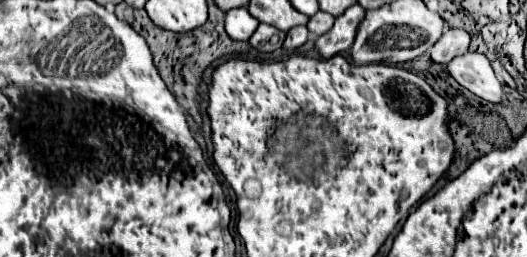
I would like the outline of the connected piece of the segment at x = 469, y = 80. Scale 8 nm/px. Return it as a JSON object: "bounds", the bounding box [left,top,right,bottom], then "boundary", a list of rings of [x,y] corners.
{"bounds":[446,53,502,103],"boundary":[[[482,53],[458,55],[446,65],[446,71],[468,91],[490,103],[502,101],[502,85],[498,83],[490,61]]]}

